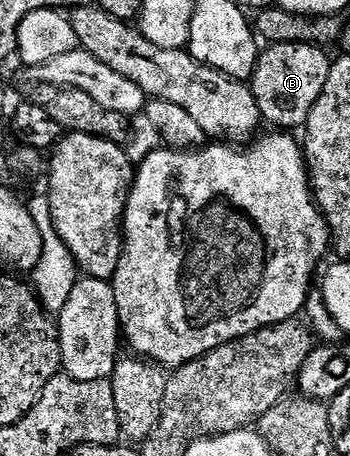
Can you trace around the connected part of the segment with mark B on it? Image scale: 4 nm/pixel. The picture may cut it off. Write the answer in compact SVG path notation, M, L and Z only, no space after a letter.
M271 44L260 53L249 85L257 100L260 119L271 125L268 127L283 132L306 127L309 112L313 112L317 96L321 96L325 80L329 80L333 58L327 54L330 53L324 47L311 44Z

